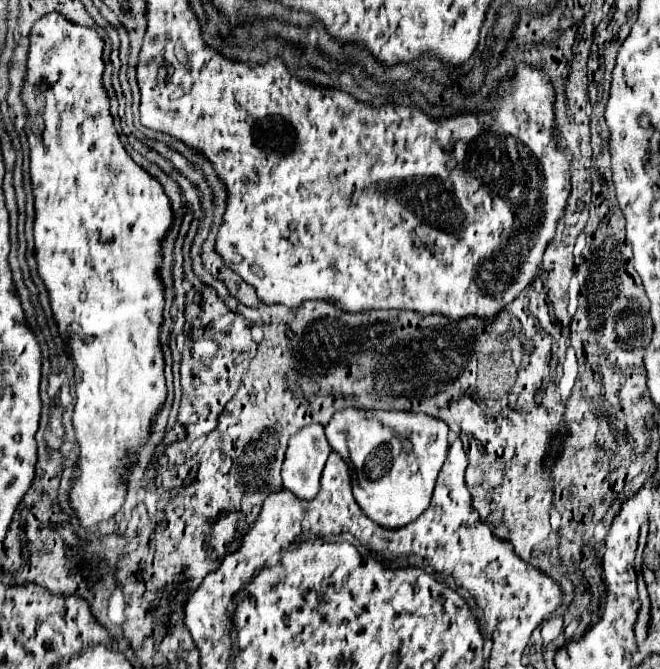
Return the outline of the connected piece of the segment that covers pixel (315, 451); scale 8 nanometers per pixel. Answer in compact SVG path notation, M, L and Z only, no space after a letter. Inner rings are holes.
M307 425L289 441L283 461L283 487L299 499L313 499L319 493L321 473L331 453L323 425Z

